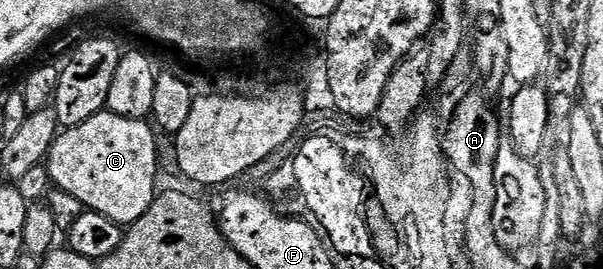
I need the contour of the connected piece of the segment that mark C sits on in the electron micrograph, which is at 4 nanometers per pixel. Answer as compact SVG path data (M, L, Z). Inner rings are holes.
M111 112L61 129L46 159L55 189L70 192L85 208L114 220L121 228L131 226L150 208L158 193L156 138L151 129L147 121Z

